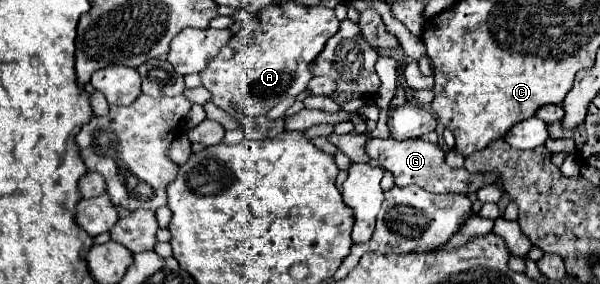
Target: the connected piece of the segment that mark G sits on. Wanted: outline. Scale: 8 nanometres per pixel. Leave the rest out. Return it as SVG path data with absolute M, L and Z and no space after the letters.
M369 139L365 147L369 159L375 159L381 167L393 173L395 185L397 187L407 187L407 185L419 185L425 191L431 193L475 193L485 185L491 185L497 181L495 173L485 173L485 175L473 175L467 169L451 169L445 163L443 149L439 145L427 143L423 139L407 139L407 141L395 141L395 139Z

